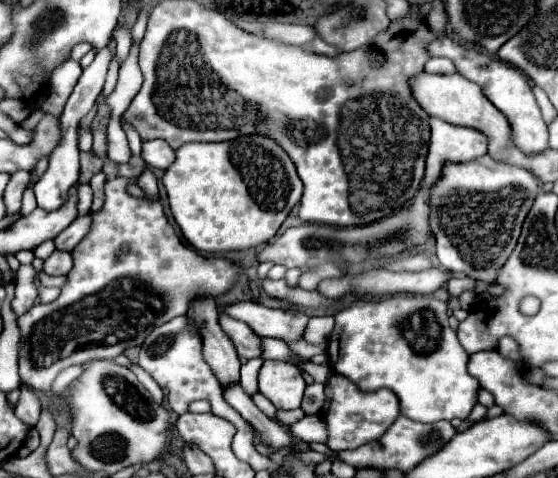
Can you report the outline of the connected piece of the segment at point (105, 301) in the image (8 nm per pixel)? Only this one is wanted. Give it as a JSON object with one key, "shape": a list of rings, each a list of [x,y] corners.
{"shape":[[[113,178],[105,184],[105,206],[93,214],[91,232],[75,246],[75,266],[69,272],[69,282],[63,286],[59,298],[51,304],[35,304],[17,318],[17,326],[21,330],[21,384],[47,392],[53,378],[67,366],[87,364],[97,358],[113,360],[123,354],[125,348],[139,346],[153,328],[169,322],[171,318],[183,316],[193,298],[227,292],[243,272],[241,266],[225,258],[203,258],[183,246],[165,218],[161,202],[131,196],[127,192],[129,184],[137,184],[137,178]]]}

